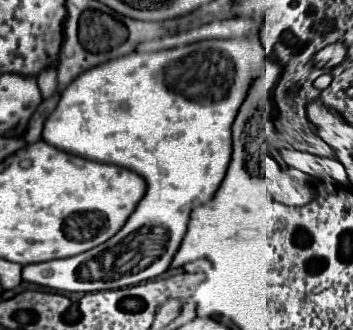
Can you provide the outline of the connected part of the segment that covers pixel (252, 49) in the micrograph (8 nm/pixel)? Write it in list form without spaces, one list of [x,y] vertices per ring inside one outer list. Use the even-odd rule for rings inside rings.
[[[258,36],[238,40],[204,40],[160,52],[132,52],[130,56],[110,60],[78,76],[78,80],[62,92],[56,110],[48,116],[42,140],[58,150],[82,158],[134,170],[146,180],[148,190],[128,222],[110,240],[78,256],[28,264],[22,268],[22,278],[60,292],[98,292],[126,288],[164,274],[186,234],[190,212],[212,200],[226,176],[232,154],[230,124],[234,122],[238,104],[242,104],[242,96],[246,96],[250,80],[260,76],[264,60],[266,54]]]

